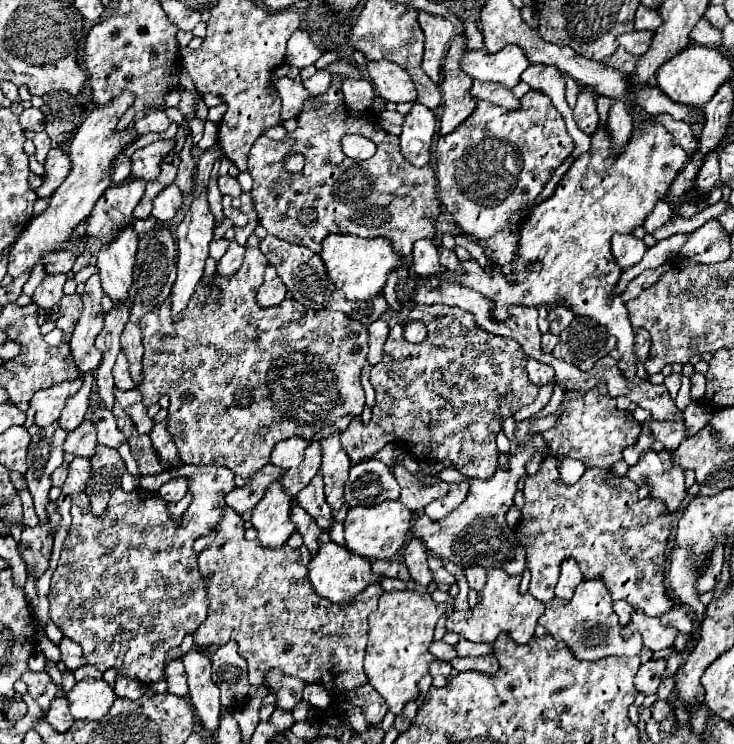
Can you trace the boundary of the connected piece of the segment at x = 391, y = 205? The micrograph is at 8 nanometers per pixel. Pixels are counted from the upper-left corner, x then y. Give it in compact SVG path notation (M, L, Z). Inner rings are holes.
M344 58L338 62L330 64L328 70L334 76L334 84L328 88L328 92L320 94L318 100L324 104L322 110L312 110L308 104L304 106L302 114L298 116L298 128L288 134L286 142L274 142L266 136L260 136L250 149L248 156L248 172L254 178L254 188L252 188L252 200L256 204L256 212L260 218L260 224L266 228L270 236L276 236L280 240L286 240L290 244L306 246L312 252L320 252L320 242L328 234L356 234L362 238L386 238L390 240L390 246L398 250L402 256L410 256L412 244L422 238L434 238L436 230L432 226L430 218L438 218L440 214L440 202L438 202L438 192L436 192L436 178L432 168L414 168L410 162L400 152L398 136L392 136L384 132L376 120L376 116L370 116L368 112L354 112L348 110L340 92L340 80L344 76L354 76L362 78L358 68ZM344 134L362 134L368 140L372 140L378 150L372 158L364 162L356 162L344 156L340 148L340 138ZM290 154L302 154L306 158L306 164L302 172L298 174L288 174L284 168L284 159Z

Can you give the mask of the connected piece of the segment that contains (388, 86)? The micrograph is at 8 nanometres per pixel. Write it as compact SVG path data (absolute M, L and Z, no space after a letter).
M378 60L378 62L368 62L368 74L370 82L376 90L376 94L388 102L414 102L416 100L416 88L398 64L388 62L388 60Z

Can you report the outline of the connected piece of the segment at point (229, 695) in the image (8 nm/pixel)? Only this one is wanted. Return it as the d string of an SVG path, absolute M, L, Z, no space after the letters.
M230 640L212 656L212 680L222 692L222 706L236 710L248 696L248 670L244 658L238 654L238 642Z

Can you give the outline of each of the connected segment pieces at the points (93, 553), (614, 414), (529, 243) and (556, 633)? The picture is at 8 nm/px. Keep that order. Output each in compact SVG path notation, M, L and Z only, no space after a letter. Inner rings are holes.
M200 466L198 468L200 474L194 474L190 476L190 492L192 492L192 502L188 506L188 510L182 514L182 520L180 524L176 524L176 520L170 518L170 512L168 512L168 502L162 500L162 496L158 492L148 492L148 490L132 490L132 492L124 492L122 488L114 490L112 496L110 496L110 502L106 506L106 512L98 518L90 512L90 498L86 492L80 492L80 494L74 494L72 496L72 508L70 508L70 514L72 514L72 526L68 530L68 538L64 540L64 548L62 548L62 554L60 554L60 562L58 562L58 568L52 576L52 586L50 586L50 594L48 594L48 600L50 600L50 620L62 630L64 636L68 636L70 640L74 640L76 644L82 646L82 656L86 658L88 664L96 666L100 672L106 672L108 668L114 668L118 674L126 674L128 678L134 678L138 682L142 682L144 686L150 686L154 682L160 682L160 680L166 680L166 654L168 650L180 646L182 638L186 634L192 634L204 620L206 620L206 610L208 610L208 598L206 598L206 590L204 590L204 578L200 576L198 572L198 564L196 564L196 552L194 552L194 540L200 538L200 536L208 536L216 524L220 522L222 518L222 512L226 510L226 502L224 502L224 496L236 488L234 484L234 472L224 468L224 466Z
M600 382L588 394L566 392L562 408L564 412L558 418L556 426L542 434L550 444L550 448L556 452L558 460L576 458L576 460L582 460L586 468L610 470L614 462L622 460L622 452L628 446L634 446L640 436L640 424L630 414L616 410L616 402L614 398L608 396L604 382Z
M636 112L634 136L626 150L612 162L610 138L606 128L600 126L592 134L592 148L582 154L582 158L574 160L554 194L532 206L526 218L522 218L518 226L518 250L512 262L514 282L506 280L496 262L488 260L488 268L484 268L474 258L460 262L464 272L444 270L442 274L420 276L418 280L424 280L428 288L444 282L460 282L464 288L480 292L492 300L494 306L490 314L496 322L510 318L510 306L556 308L562 304L578 316L592 316L616 338L616 348L620 352L618 368L622 370L622 376L632 382L638 364L634 354L634 330L628 320L626 302L620 294L614 294L622 270L612 258L610 238L616 232L630 234L636 226L642 226L646 214L654 210L656 202L666 198L670 182L686 162L688 152L670 140L664 126L654 122L642 124ZM534 262L542 266L540 272L528 268Z
M602 578L582 580L570 600L562 600L562 598L554 596L544 606L546 606L546 610L540 616L540 624L558 642L566 642L570 652L580 660L600 660L610 654L612 656L634 656L642 648L642 644L638 644L638 638L624 640L620 636L622 626L618 622L618 616L612 610L612 598L610 598ZM598 626L604 628L604 634L594 634L594 628L598 628Z

